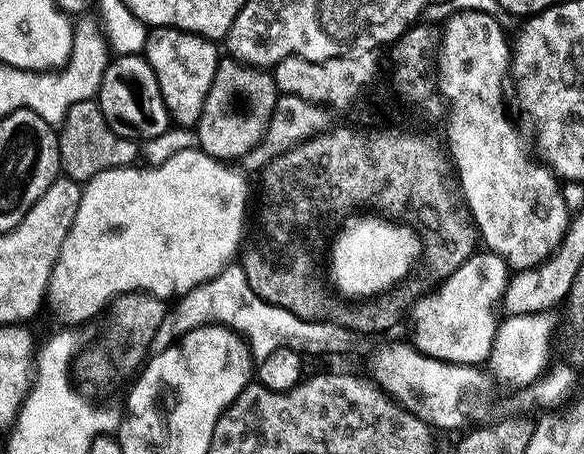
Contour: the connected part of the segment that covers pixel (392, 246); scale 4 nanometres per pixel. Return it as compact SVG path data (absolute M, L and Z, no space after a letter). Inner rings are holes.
M375 219L357 220L356 223L347 223L348 230L339 235L337 244L329 249L329 255L338 266L345 270L355 260L359 268L357 282L339 276L335 280L340 292L347 298L371 300L378 295L386 294L392 287L398 287L403 278L418 263L421 258L420 235L410 225L400 221L393 221L388 228ZM413 230L413 231L411 231ZM403 278L403 279L402 279Z

